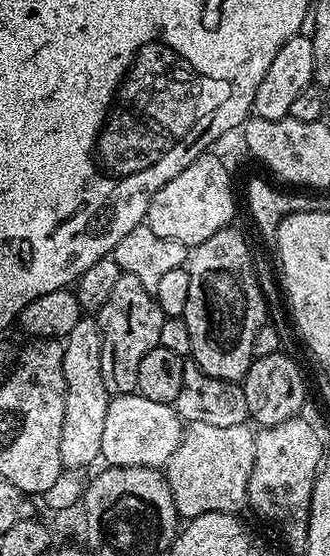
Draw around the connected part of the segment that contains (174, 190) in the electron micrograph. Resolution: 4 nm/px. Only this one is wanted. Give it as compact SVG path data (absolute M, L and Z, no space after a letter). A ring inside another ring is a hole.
M206 151L199 154L195 163L183 167L183 171L175 175L175 179L163 183L163 187L155 191L155 195L149 200L144 224L149 225L151 231L155 231L155 235L160 235L163 239L175 239L187 247L192 247L203 243L203 239L211 239L215 231L230 228L234 224L233 216L236 213L237 197L233 194L233 177L229 174L228 167L213 154L213 151Z

